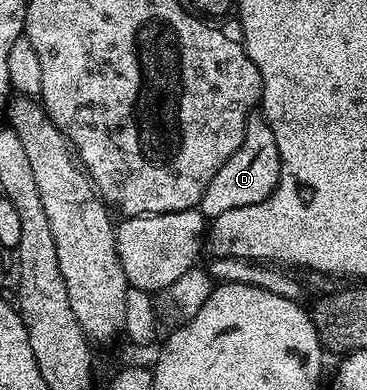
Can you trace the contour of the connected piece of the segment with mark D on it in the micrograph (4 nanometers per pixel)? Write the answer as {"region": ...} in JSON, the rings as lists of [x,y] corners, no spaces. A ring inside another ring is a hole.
{"region":[[[253,112],[249,114],[244,125],[242,144],[238,144],[234,156],[230,156],[230,160],[226,160],[226,164],[222,164],[218,172],[214,172],[214,180],[206,184],[206,192],[202,196],[198,209],[205,219],[211,220],[222,216],[222,212],[241,210],[250,204],[265,202],[281,182],[280,157],[274,132],[263,113]]]}

